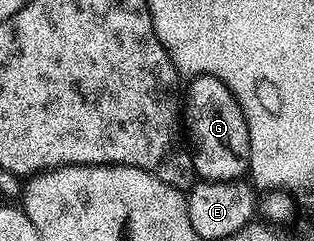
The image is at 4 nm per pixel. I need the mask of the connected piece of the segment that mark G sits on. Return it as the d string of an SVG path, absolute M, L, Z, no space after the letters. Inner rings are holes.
M195 74L184 86L184 130L194 156L194 172L208 182L232 182L250 169L250 141L244 112L216 76Z

